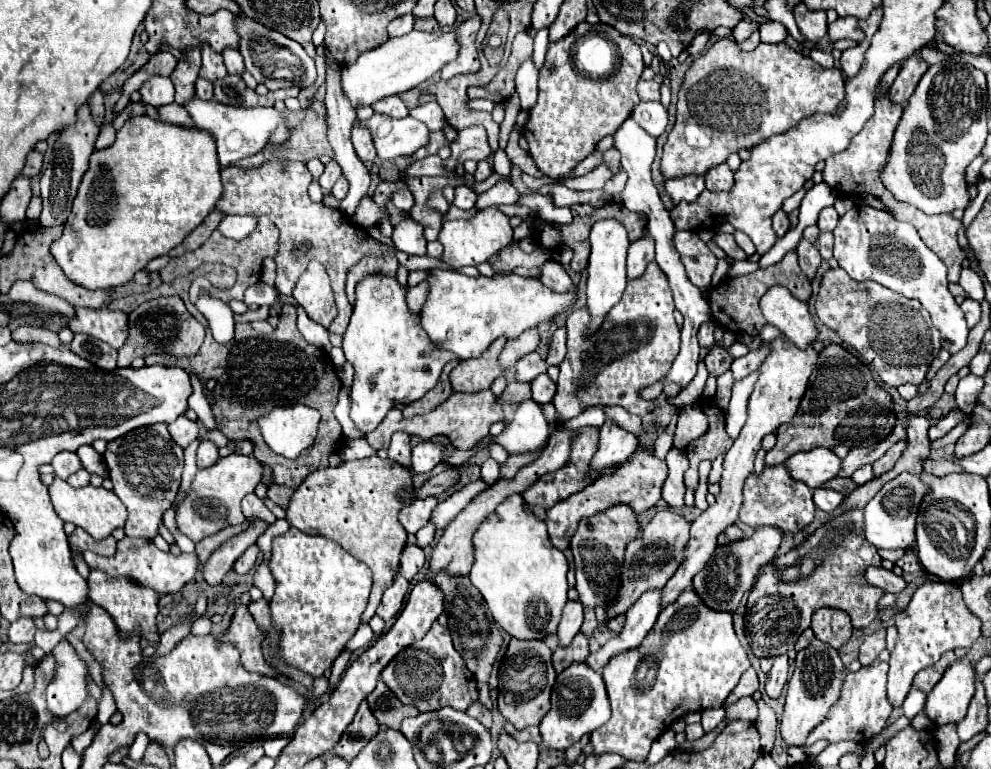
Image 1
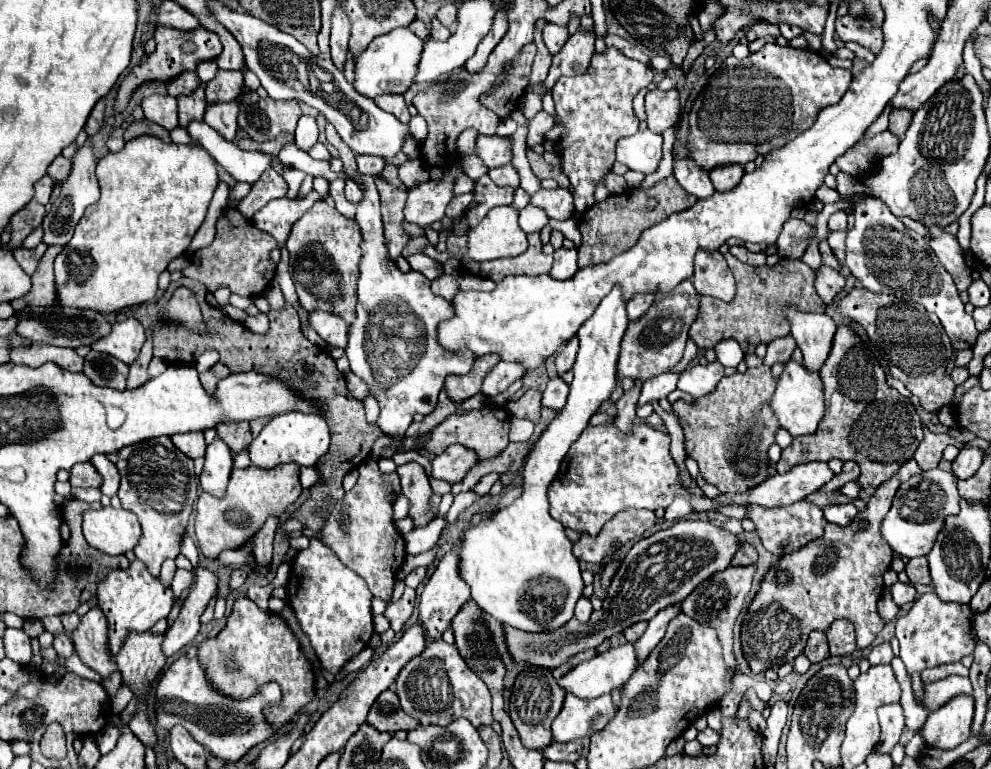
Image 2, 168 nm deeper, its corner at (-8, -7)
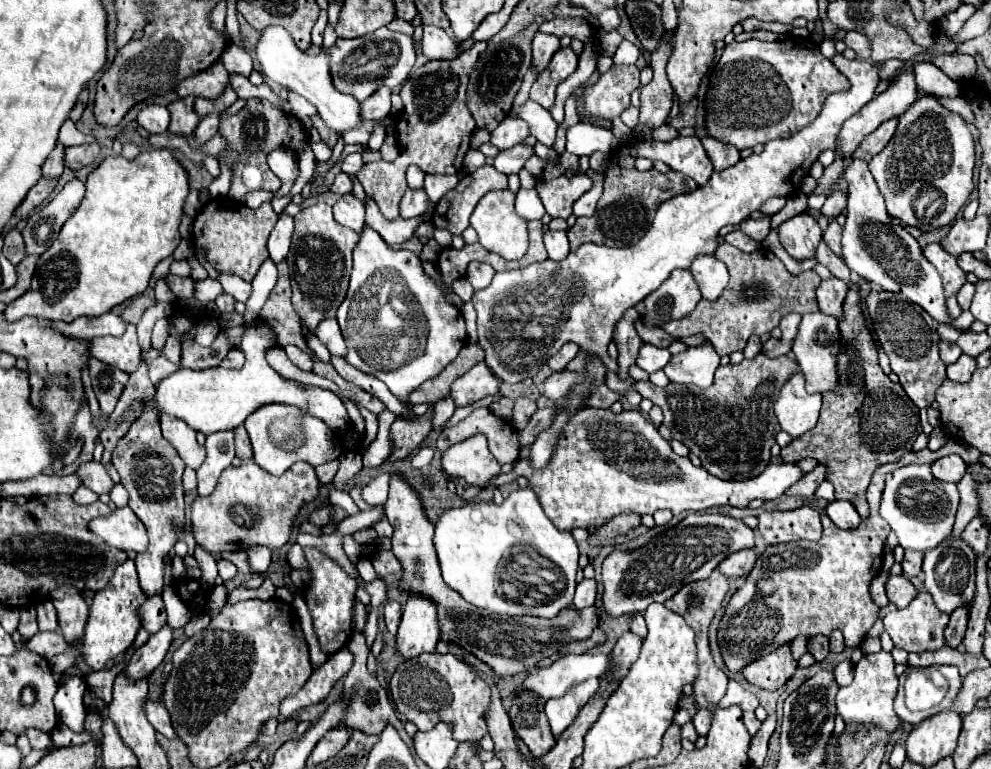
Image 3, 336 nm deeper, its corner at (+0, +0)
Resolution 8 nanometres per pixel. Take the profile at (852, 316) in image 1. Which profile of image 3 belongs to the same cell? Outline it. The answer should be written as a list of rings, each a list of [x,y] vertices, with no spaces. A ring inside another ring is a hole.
[[[870,291],[864,301],[874,321],[878,343],[888,355],[892,371],[900,377],[900,385],[916,407],[930,407],[938,387],[946,381],[946,365],[938,355],[938,323],[922,307],[914,305],[900,293]]]

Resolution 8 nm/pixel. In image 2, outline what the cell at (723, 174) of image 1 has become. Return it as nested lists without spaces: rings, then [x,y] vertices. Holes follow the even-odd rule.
[[[724,164],[724,166],[716,166],[714,170],[710,170],[710,178],[718,192],[732,190],[740,182],[742,176],[744,176],[742,164]]]

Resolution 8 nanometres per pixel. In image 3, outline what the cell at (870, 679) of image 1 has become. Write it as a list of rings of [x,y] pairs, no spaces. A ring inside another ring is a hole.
[[[880,651],[874,655],[864,655],[854,665],[854,681],[840,687],[836,695],[836,707],[846,725],[876,725],[886,731],[896,731],[900,719],[894,711],[894,697],[898,689],[898,677],[894,673],[894,659],[890,653]]]

